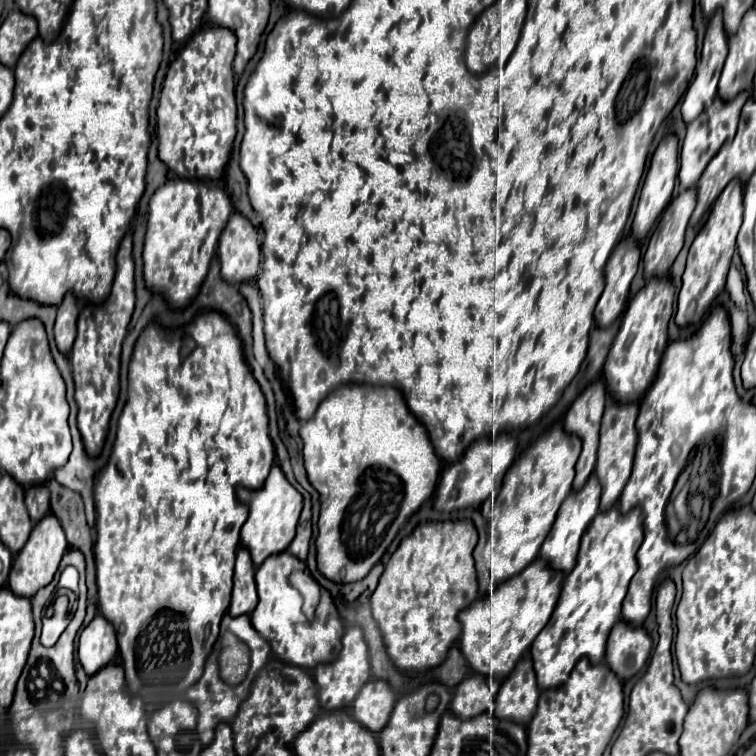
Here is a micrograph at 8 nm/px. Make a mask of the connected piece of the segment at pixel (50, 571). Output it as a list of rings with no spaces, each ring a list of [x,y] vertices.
[[[48,513],[44,519],[40,519],[40,523],[36,523],[32,527],[32,533],[30,533],[26,545],[16,553],[16,557],[12,561],[12,571],[8,577],[10,591],[16,595],[32,597],[40,587],[44,587],[52,581],[66,549],[68,549],[68,541],[64,539],[64,531],[60,527],[60,521],[56,519],[56,515]]]

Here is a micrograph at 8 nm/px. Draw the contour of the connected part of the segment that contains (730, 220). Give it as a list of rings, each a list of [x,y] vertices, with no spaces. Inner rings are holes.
[[[736,177],[726,185],[726,189],[714,201],[706,223],[698,231],[694,243],[690,245],[688,263],[682,275],[682,289],[678,293],[678,311],[676,311],[678,325],[698,323],[704,317],[710,303],[714,301],[714,297],[724,289],[726,273],[736,249],[736,235],[740,223],[742,223],[742,181]]]

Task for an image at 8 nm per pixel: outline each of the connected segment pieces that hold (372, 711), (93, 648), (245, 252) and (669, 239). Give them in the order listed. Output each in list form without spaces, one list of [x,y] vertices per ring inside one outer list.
[[[370,679],[356,695],[352,715],[360,725],[372,733],[378,733],[384,723],[388,723],[388,715],[392,713],[394,703],[396,695],[390,685],[384,679]]]
[[[96,615],[80,633],[78,639],[78,659],[88,675],[110,663],[116,655],[116,633],[114,627],[102,617]]]
[[[234,211],[218,241],[222,277],[228,283],[252,281],[260,267],[260,241],[256,227]]]
[[[696,187],[680,193],[662,213],[644,253],[644,279],[666,277],[684,245],[684,231],[696,207]]]

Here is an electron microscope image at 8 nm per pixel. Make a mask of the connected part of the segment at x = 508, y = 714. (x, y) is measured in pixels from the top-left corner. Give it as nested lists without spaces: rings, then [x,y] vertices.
[[[524,655],[496,695],[496,717],[512,719],[522,725],[528,723],[536,711],[538,695],[532,659],[530,655]]]

